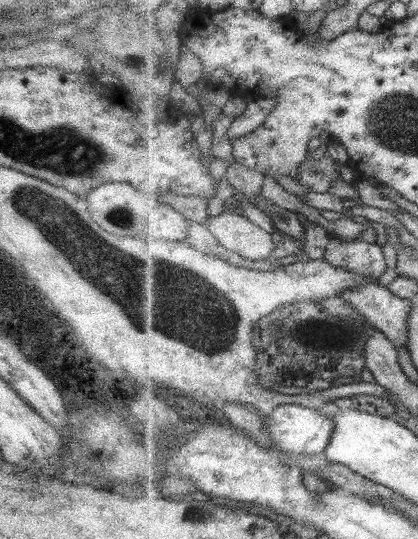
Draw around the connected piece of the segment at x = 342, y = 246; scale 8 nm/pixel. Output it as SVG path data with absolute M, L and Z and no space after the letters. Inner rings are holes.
M334 236L330 239L324 258L335 266L371 275L376 280L387 272L383 247L358 239L346 240Z

